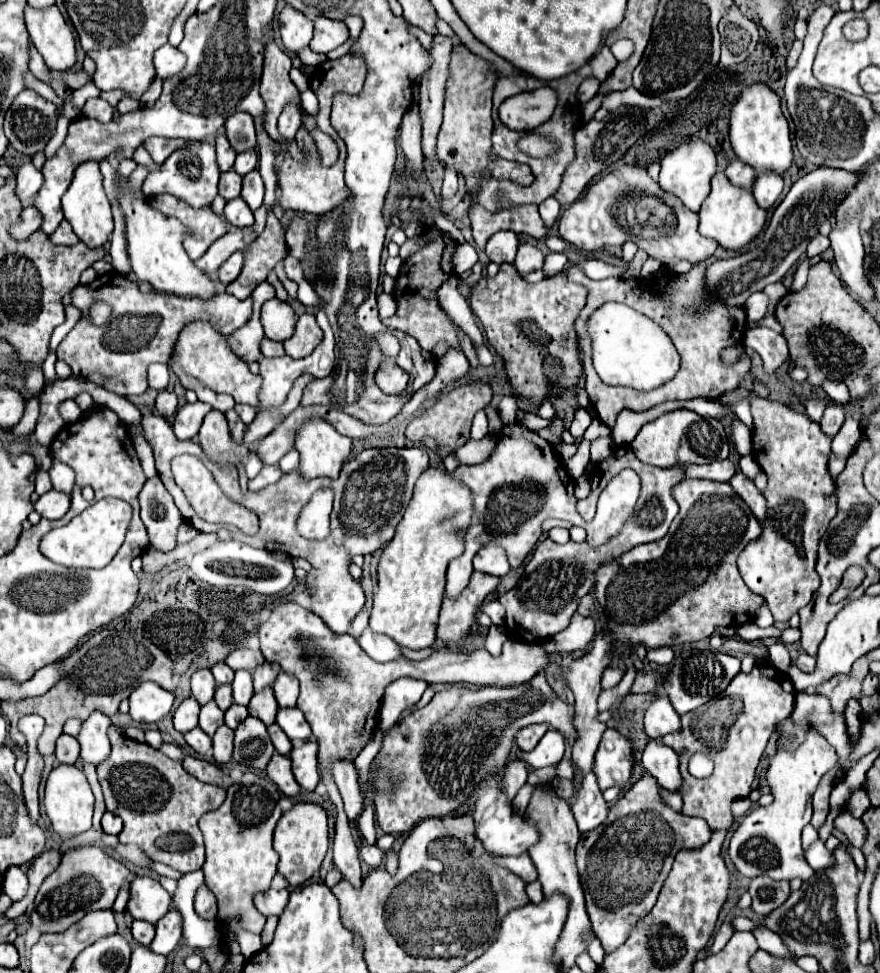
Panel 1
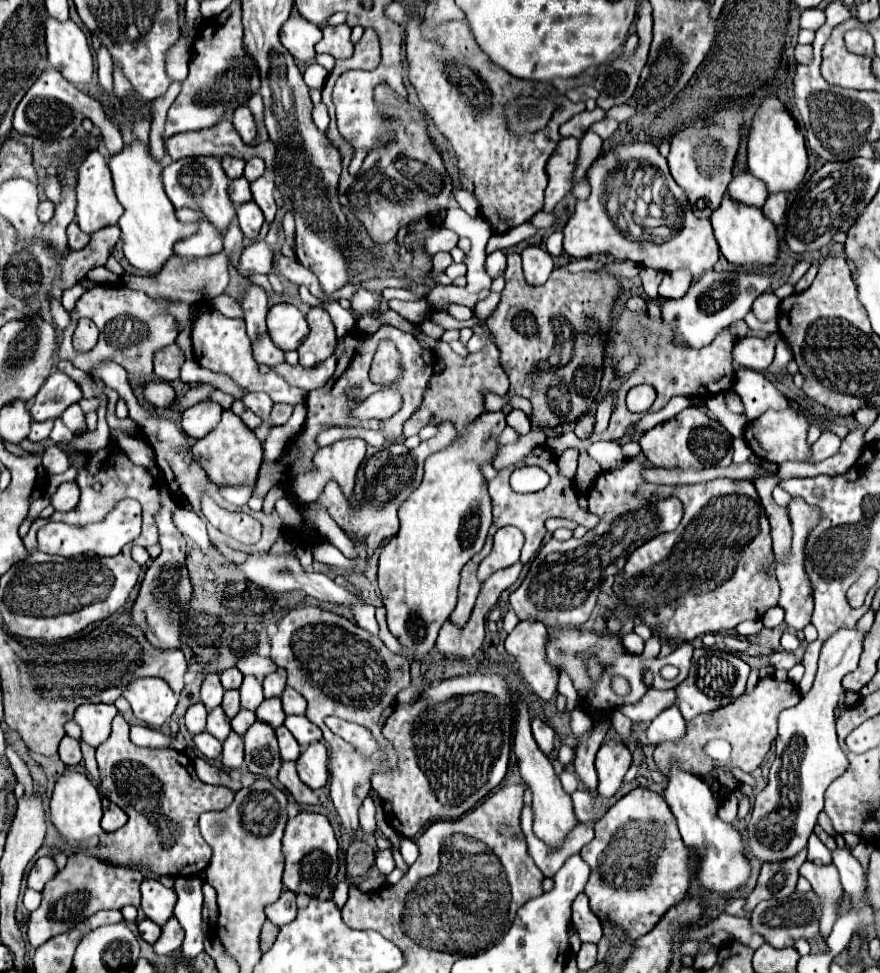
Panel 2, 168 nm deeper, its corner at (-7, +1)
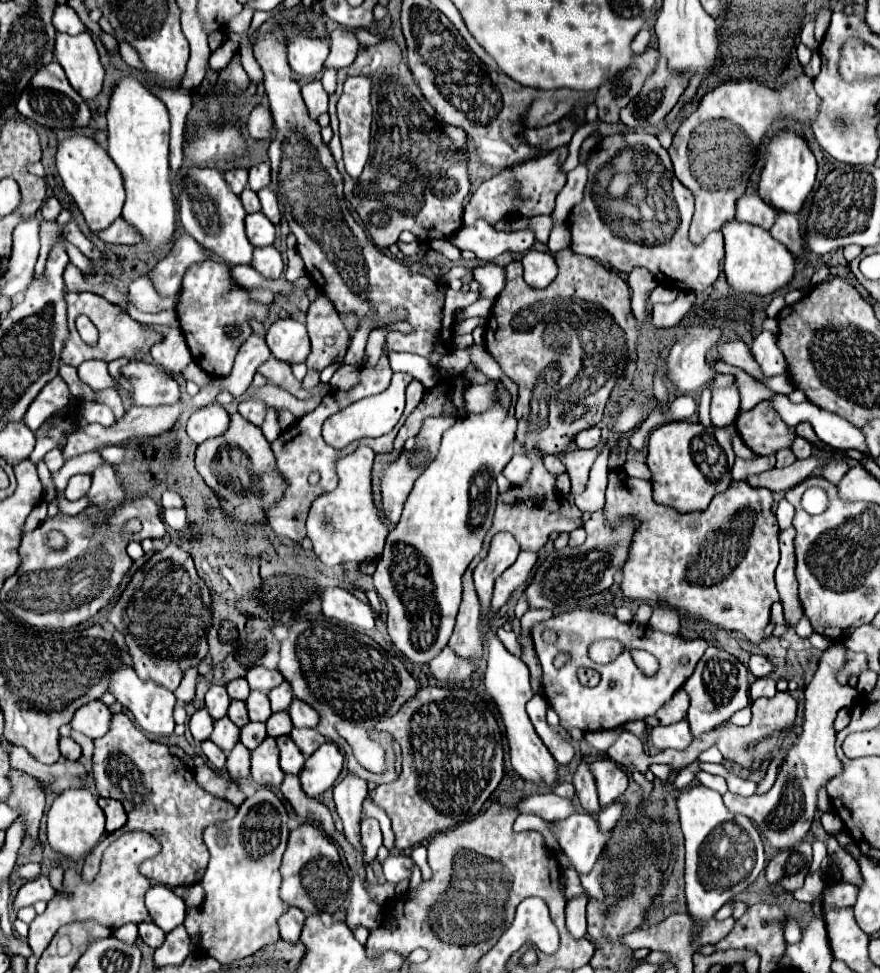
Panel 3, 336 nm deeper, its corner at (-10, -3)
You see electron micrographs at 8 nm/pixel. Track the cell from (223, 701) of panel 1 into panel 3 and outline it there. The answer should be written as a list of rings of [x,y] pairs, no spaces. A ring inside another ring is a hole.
[[[232,701],[230,709],[228,709],[228,717],[234,725],[244,727],[250,719],[248,719],[248,711],[246,711],[246,703],[244,701]]]

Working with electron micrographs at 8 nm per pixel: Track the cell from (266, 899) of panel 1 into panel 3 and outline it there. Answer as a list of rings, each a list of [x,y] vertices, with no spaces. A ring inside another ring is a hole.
[[[290,907],[278,921],[280,925],[280,935],[284,941],[288,943],[298,943],[300,941],[300,933],[302,933],[302,927],[304,927],[304,919],[306,915],[296,909],[296,907]]]

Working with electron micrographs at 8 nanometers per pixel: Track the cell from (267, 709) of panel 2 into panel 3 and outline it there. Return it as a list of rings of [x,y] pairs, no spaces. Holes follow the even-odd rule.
[[[286,711],[272,713],[272,717],[266,721],[266,727],[268,727],[268,735],[274,739],[280,735],[290,735],[290,731],[292,731],[290,715]]]

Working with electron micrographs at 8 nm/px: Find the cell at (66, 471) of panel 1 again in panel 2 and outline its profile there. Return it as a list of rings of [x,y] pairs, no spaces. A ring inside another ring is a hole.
[[[47,447],[43,451],[43,467],[49,475],[55,475],[55,473],[65,473],[69,469],[69,455],[65,453],[63,447]]]

